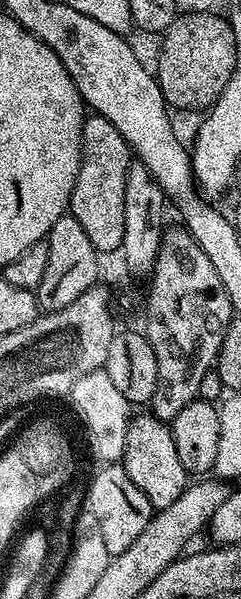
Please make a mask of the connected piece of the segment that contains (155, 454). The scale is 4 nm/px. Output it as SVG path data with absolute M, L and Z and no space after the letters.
M150 412L136 413L132 417L121 465L129 480L133 480L133 484L137 484L145 496L149 496L155 510L173 504L189 485L189 475L177 456L177 444L173 444L170 425Z

